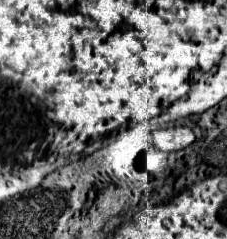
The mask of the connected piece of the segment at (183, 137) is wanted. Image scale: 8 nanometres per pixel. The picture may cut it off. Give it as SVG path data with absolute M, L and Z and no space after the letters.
M171 127L153 131L153 145L161 151L181 151L195 141L195 135L189 127Z

